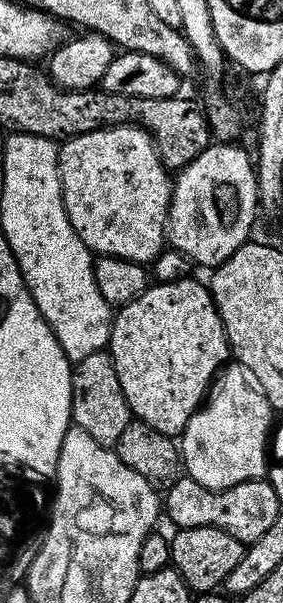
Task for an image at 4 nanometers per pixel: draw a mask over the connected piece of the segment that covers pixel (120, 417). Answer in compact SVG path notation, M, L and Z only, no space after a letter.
M109 352L93 353L88 355L88 359L77 361L70 374L70 382L72 383L70 416L73 424L79 429L88 431L88 435L92 435L92 439L96 439L96 443L107 447L117 446L120 434L124 432L124 427L128 427L132 414L128 407L128 399L124 399L124 387L120 387L120 375L116 375L116 367Z

